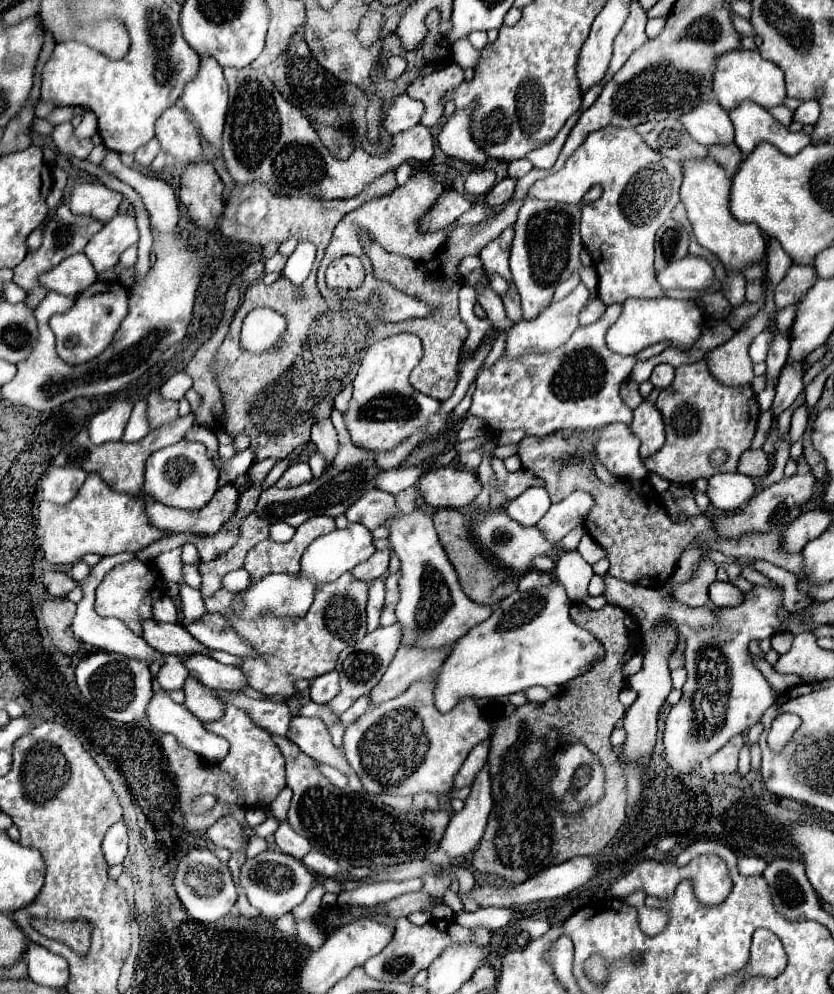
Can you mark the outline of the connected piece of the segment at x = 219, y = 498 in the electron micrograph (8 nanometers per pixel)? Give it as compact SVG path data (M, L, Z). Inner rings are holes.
M233 485L221 487L213 499L197 509L197 511L183 511L177 507L167 507L159 501L149 499L147 495L143 497L145 503L145 513L151 525L159 527L161 531L169 533L215 533L223 525L223 519L231 517L231 511L237 507L237 489Z

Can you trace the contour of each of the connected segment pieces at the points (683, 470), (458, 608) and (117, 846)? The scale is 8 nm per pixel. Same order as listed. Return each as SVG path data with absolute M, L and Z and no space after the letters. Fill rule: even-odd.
M705 361L691 365L681 365L675 369L675 381L671 387L659 393L655 407L663 415L667 441L665 445L645 459L645 467L671 483L689 485L695 479L709 479L715 473L737 471L737 463L743 451L749 449L755 435L759 405L755 403L755 393L751 387L725 387L715 381L707 371ZM713 449L725 449L729 453L727 463L719 469L711 467L709 455Z
M415 509L409 515L399 515L387 527L391 531L391 547L401 561L401 599L395 607L395 615L401 625L401 645L415 645L421 649L451 647L471 627L491 615L491 607L471 601L461 589L455 567L437 537L431 517Z
M117 821L115 825L107 829L101 847L103 847L103 857L107 859L109 867L123 863L127 855L127 829L123 821Z

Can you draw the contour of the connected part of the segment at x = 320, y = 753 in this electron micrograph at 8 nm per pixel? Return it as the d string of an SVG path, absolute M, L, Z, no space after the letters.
M293 717L291 721L291 735L289 739L299 745L303 753L307 753L311 759L331 765L339 769L343 775L351 773L349 763L345 761L341 749L337 749L331 743L331 735L321 719L311 719L311 717Z

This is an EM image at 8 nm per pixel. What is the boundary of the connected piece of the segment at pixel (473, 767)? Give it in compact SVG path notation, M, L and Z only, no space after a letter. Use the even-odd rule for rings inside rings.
M479 743L477 747L473 747L473 751L471 751L469 757L467 757L467 761L461 765L459 773L455 775L455 787L457 787L457 789L459 789L459 787L469 787L469 785L473 783L475 775L477 775L477 773L485 767L485 763L487 763L487 753L489 753L489 749L487 749L485 743Z

